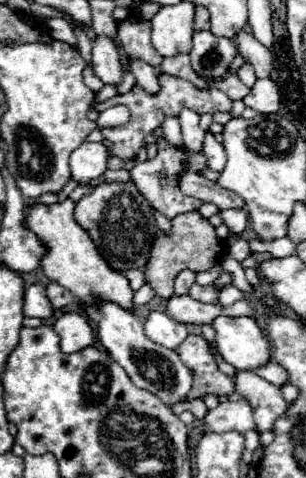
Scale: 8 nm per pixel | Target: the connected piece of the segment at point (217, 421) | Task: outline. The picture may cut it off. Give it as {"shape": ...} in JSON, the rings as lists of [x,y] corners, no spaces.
{"shape":[[[247,399],[237,401],[221,401],[215,409],[211,409],[205,417],[207,431],[223,433],[223,431],[257,431],[253,421],[253,405]]]}

